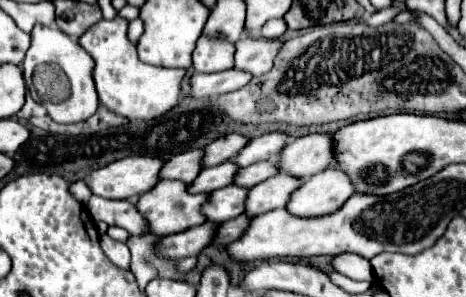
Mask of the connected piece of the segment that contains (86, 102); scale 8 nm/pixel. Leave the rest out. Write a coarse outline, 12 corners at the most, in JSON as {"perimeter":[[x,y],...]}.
{"perimeter":[[36,26],[22,64],[54,62],[72,94],[42,102],[60,124],[88,120],[98,108],[92,56],[56,26]]}

